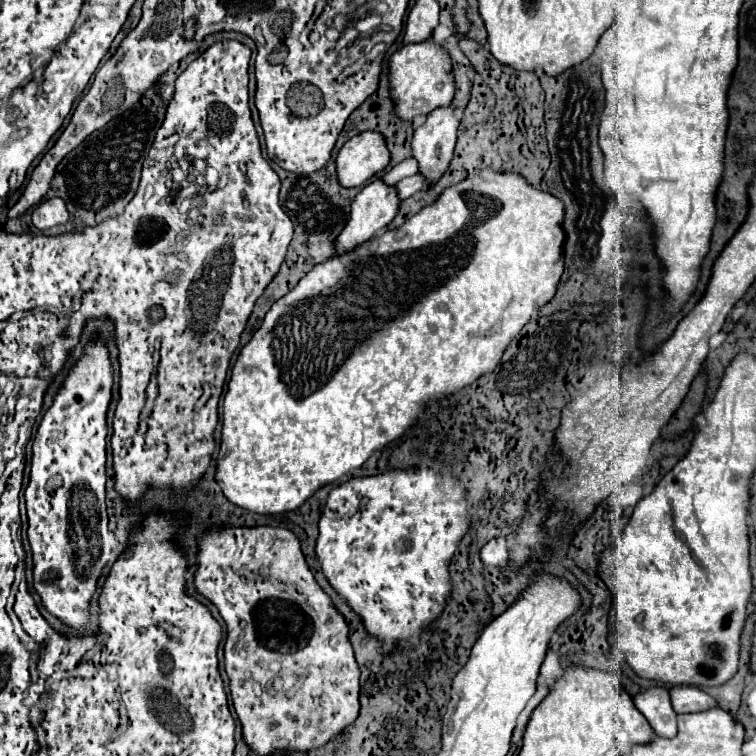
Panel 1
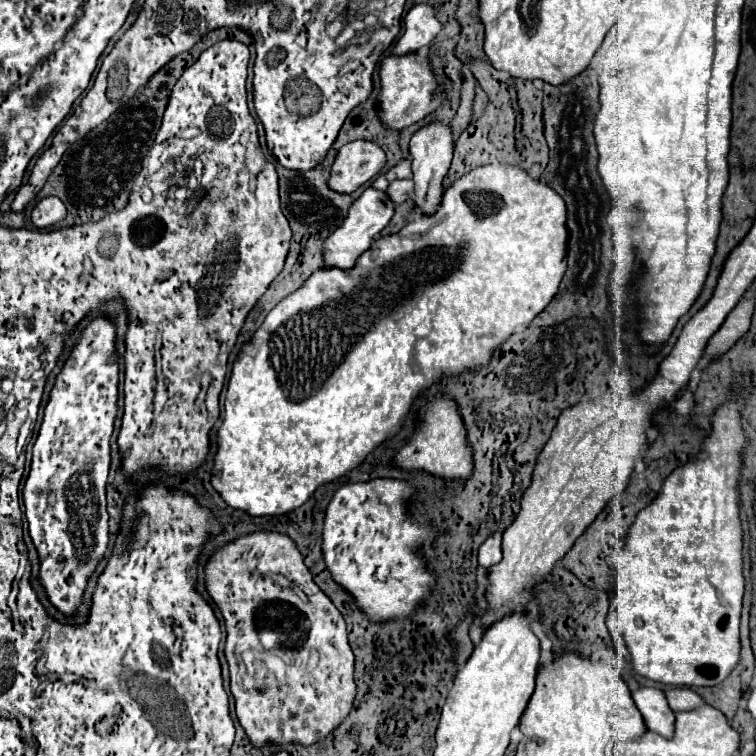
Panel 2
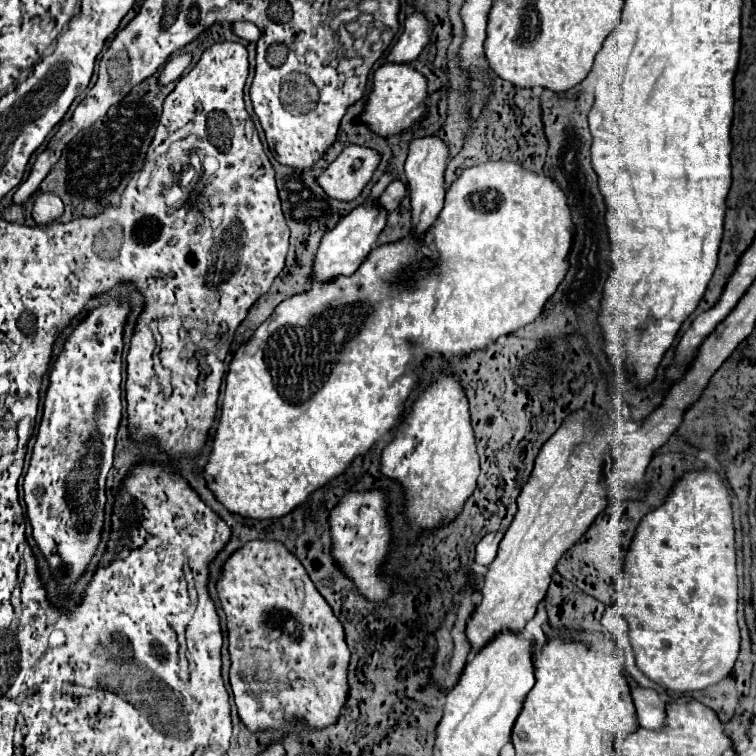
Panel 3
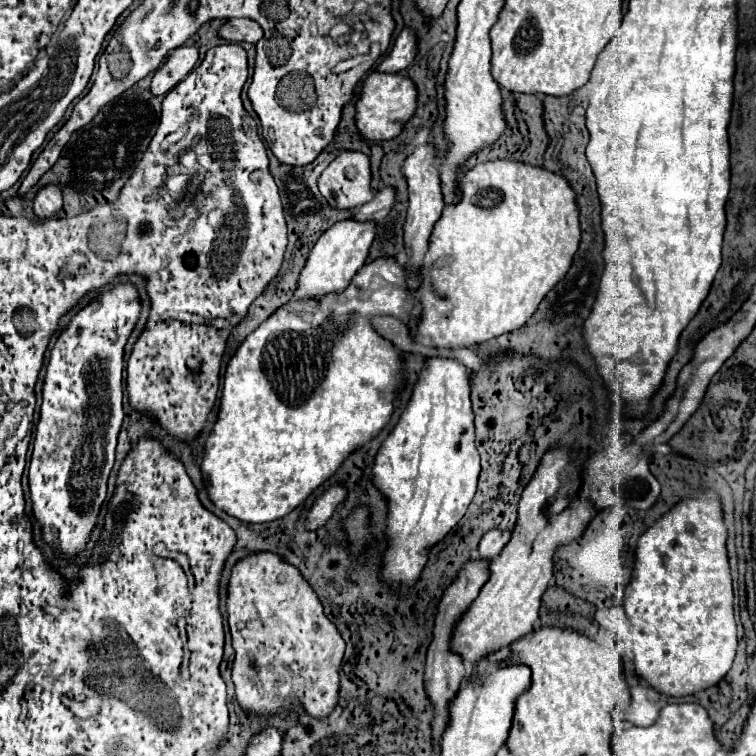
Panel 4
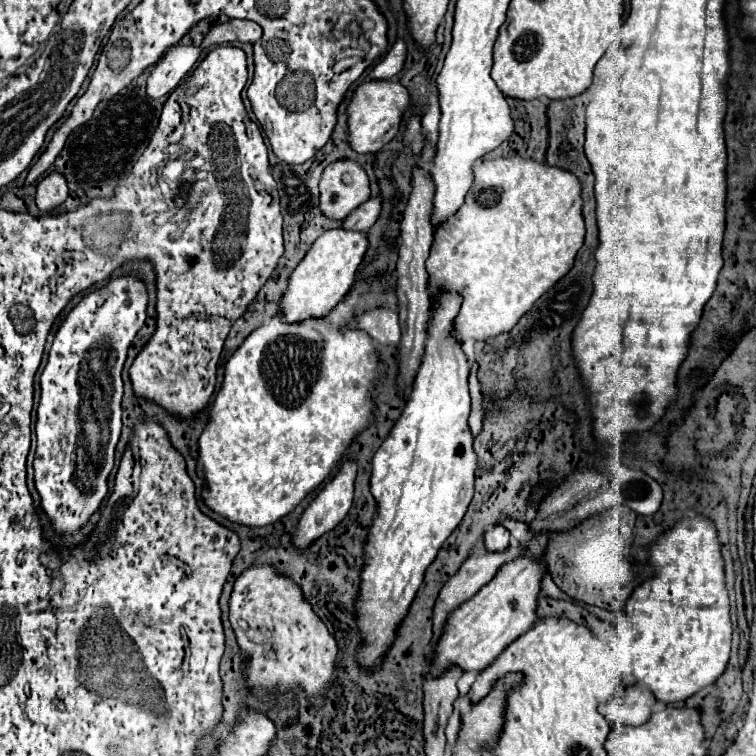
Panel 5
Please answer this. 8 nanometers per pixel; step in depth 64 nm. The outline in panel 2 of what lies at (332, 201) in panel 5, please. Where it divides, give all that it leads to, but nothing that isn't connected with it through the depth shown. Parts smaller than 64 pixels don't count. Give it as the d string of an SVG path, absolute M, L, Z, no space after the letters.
M354 140L340 148L326 184L338 194L352 194L356 188L372 180L384 162L386 154L378 144Z

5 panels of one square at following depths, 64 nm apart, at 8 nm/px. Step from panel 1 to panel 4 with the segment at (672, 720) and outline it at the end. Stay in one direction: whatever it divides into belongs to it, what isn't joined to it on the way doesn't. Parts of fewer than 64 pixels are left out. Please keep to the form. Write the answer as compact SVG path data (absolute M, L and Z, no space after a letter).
M646 686L630 688L630 704L628 708L614 710L616 724L632 724L632 726L650 726L656 722L660 714L660 694Z

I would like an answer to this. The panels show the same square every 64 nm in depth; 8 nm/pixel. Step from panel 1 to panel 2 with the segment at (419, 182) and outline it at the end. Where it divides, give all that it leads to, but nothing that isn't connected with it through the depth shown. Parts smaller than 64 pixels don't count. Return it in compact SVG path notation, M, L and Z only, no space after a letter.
M394 180L386 190L392 204L402 204L406 198L414 196L414 182L412 180Z

